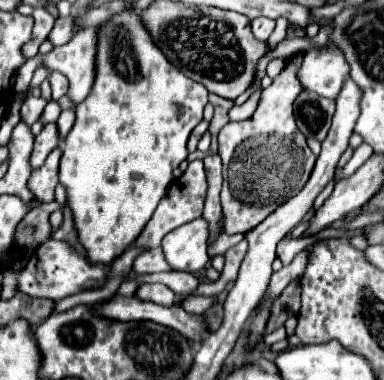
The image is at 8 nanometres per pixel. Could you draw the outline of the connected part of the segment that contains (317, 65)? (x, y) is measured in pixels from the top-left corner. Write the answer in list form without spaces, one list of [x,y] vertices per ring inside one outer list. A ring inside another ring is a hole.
[[[329,46],[329,50],[309,50],[303,56],[297,78],[301,86],[309,92],[317,92],[325,98],[335,98],[349,74],[345,56],[339,48]]]

